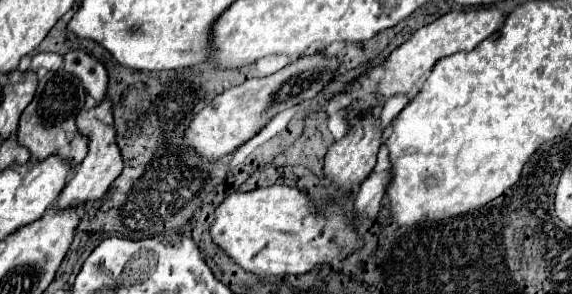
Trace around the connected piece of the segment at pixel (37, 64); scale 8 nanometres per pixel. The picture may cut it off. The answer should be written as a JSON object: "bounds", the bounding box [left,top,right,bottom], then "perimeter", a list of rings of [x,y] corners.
{"bounds":[29,53,63,73],"perimeter":[[[37,53],[37,55],[33,55],[29,69],[45,73],[45,71],[59,69],[61,65],[63,65],[63,55],[59,55],[59,53]]]}

